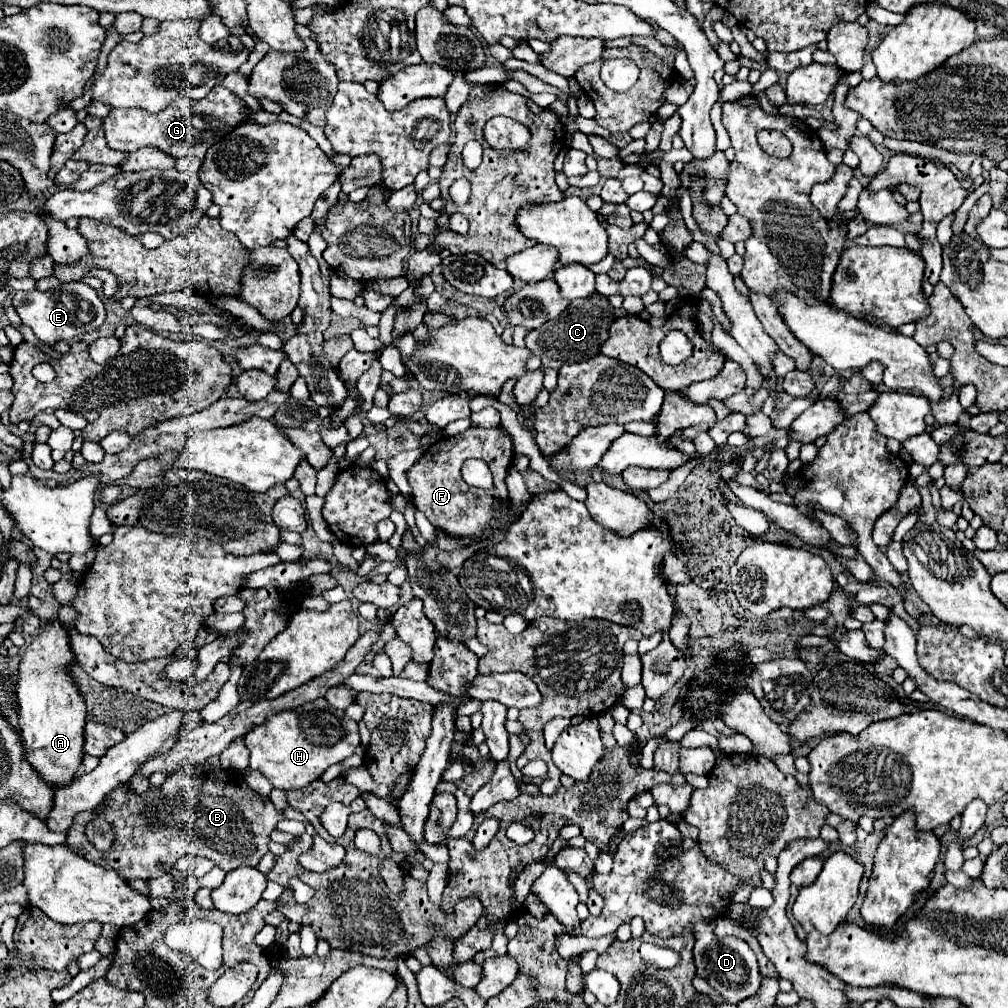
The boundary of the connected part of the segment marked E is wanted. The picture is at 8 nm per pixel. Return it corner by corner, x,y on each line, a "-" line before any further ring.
72,281
72,283
62,283
58,289
52,291
16,291
12,297
12,305
18,311
20,319
24,325
28,325
34,335
48,347
52,347
58,341
74,341
96,327
102,325
104,321
104,303
98,297
96,289
84,285
82,281

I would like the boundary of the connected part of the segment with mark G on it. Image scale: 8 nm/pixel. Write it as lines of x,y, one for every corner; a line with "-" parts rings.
216,85
204,99
192,101
188,109
188,99
178,99
174,105
166,107
158,115
148,115
140,109
112,109
104,119
104,133
110,149
132,153
140,147
158,147
160,151
180,159
192,155
196,159
204,159
208,147
218,143
236,123
242,123
246,113
242,111
242,101
236,99
232,91
222,85

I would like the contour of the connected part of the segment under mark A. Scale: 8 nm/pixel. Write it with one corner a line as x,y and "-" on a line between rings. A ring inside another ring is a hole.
54,621
24,649
16,687
24,757
52,787
72,783
80,773
84,757
86,705
76,683
64,673
70,663
74,663
74,655
68,647
66,627

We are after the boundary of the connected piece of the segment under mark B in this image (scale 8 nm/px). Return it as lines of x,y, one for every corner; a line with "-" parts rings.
184,771
172,773
162,787
148,789
144,795
126,791
126,787
116,787
110,793
112,805
104,809
106,821
110,821
116,835
108,851
96,851
84,839
84,825
92,815
80,815
66,837
68,849
82,849
82,857
94,861
102,867
112,867
122,879
130,881
136,877
156,879
174,867
174,861
182,855
202,855
212,859
224,871
232,871
242,865
258,867
262,855
268,853
270,833
284,815
272,805
264,795
254,793
254,797
240,797
240,783
248,787
242,775
232,775
232,771
220,771
210,777
208,785
196,785

